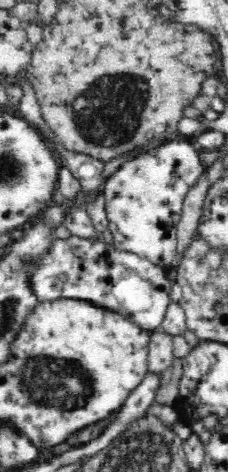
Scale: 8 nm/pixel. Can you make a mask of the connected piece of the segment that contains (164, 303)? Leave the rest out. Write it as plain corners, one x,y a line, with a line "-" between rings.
71,235
54,241
50,253
46,253
32,271
32,285
41,302
61,299
90,301
92,305
106,307
126,316
142,329
152,331
163,322
171,302
173,282
162,269
148,258
119,250
102,239
82,239

